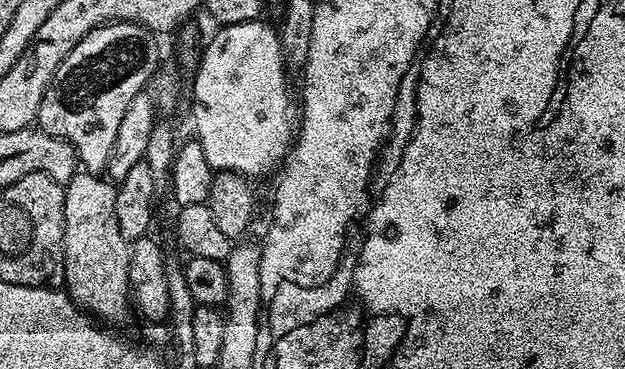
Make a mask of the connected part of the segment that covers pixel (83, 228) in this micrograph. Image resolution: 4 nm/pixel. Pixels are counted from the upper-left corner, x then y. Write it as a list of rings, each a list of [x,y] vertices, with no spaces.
[[[78,171],[65,186],[64,192],[64,272],[63,288],[81,311],[93,318],[116,321],[130,309],[128,288],[128,251],[130,243],[122,239],[114,204],[117,202],[116,185],[103,176]]]

